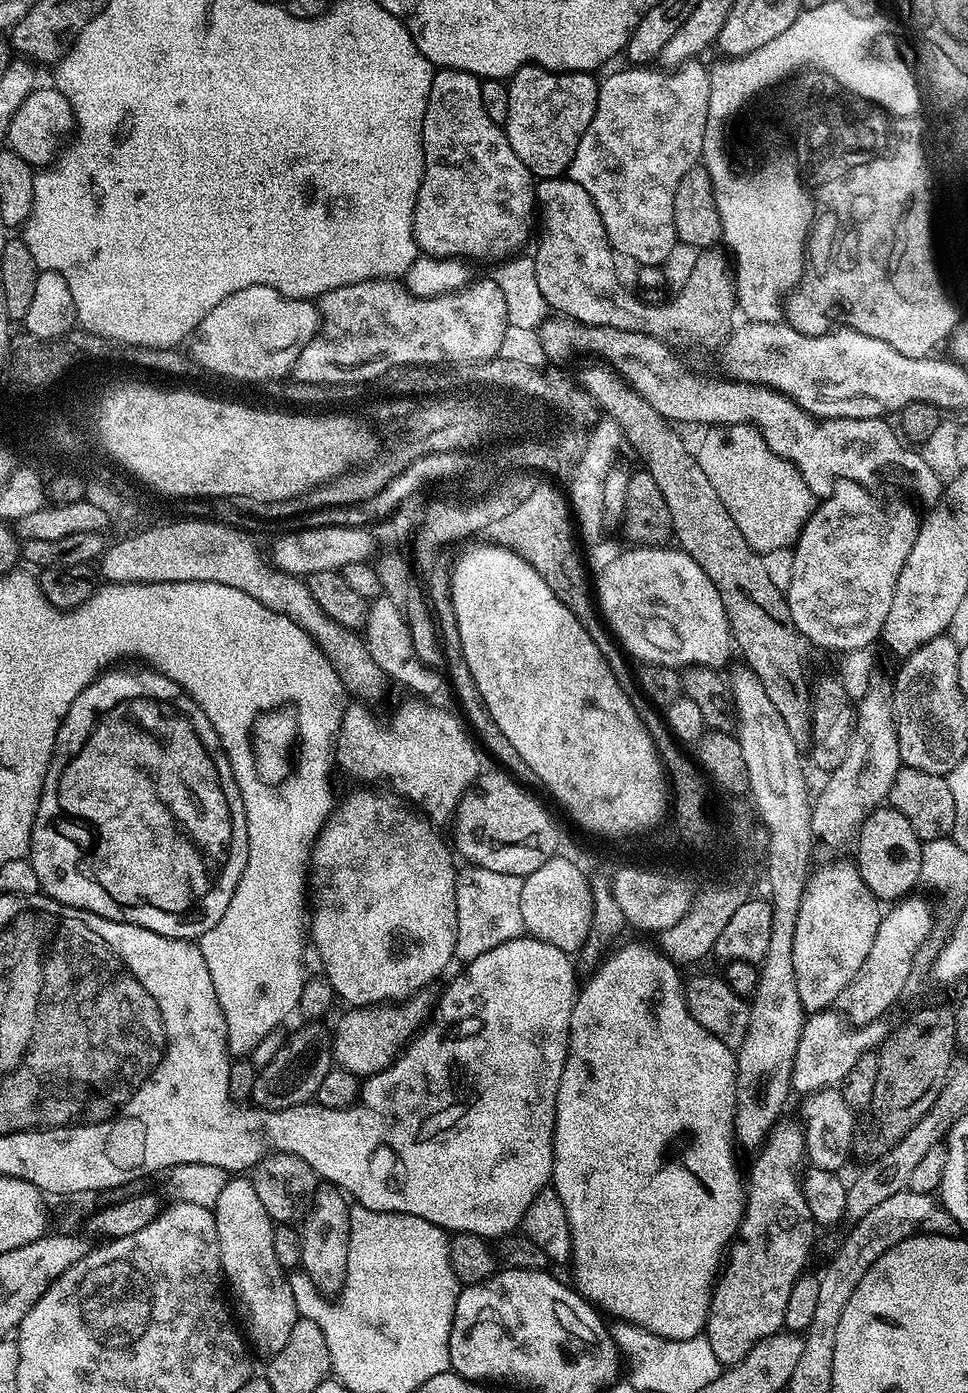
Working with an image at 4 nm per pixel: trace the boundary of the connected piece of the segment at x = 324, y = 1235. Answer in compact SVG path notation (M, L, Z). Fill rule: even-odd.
M319 1185L315 1202L300 1230L303 1238L301 1271L308 1275L316 1291L325 1298L339 1297L346 1282L346 1265L349 1261L349 1207L349 1203L345 1202L334 1187Z

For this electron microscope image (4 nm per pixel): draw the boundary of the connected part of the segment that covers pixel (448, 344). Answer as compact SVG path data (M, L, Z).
M492 278L475 284L461 291L424 299L411 296L405 285L395 279L367 280L354 282L350 286L338 286L319 297L322 325L316 336L298 354L291 375L302 382L350 386L360 384L363 380L379 381L380 376L386 374L386 370L407 364L467 366L494 359L500 355L503 334L509 326L505 295Z

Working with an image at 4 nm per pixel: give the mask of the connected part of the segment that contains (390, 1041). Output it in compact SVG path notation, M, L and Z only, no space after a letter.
M413 998L399 1003L397 1006L373 1006L370 1008L349 1007L348 1013L336 1024L336 1036L331 1037L330 1047L335 1063L357 1078L373 1076L375 1072L383 1068L393 1067L394 1061L402 1051L402 1045L425 1023L430 1012L430 1004L420 1000L424 998Z

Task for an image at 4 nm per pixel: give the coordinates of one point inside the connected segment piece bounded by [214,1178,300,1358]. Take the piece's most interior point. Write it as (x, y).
(265, 1300)

